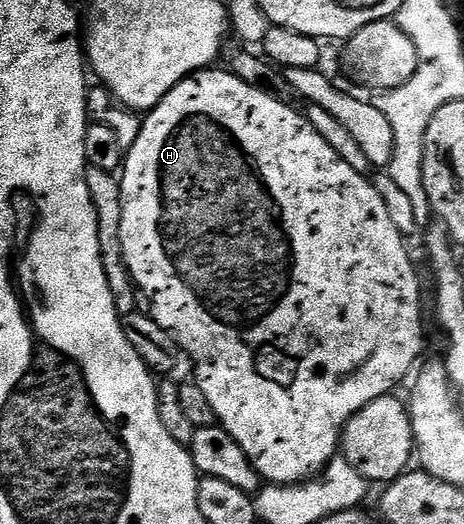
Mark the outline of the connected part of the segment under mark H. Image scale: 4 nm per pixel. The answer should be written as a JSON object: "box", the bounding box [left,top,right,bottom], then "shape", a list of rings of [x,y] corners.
{"box":[121,68,424,486],"shape":[[[208,68],[199,71],[198,74],[191,75],[184,82],[179,82],[157,105],[142,119],[143,127],[137,136],[131,150],[126,151],[121,167],[121,185],[123,188],[123,211],[121,212],[121,248],[123,249],[123,263],[127,266],[127,271],[131,274],[132,283],[152,302],[151,317],[165,332],[172,334],[177,340],[180,351],[184,355],[191,357],[191,362],[195,365],[195,374],[193,380],[205,392],[209,404],[213,407],[216,421],[222,426],[237,444],[241,444],[241,452],[249,456],[253,468],[259,473],[260,479],[264,483],[272,486],[297,486],[300,482],[310,482],[311,479],[319,477],[327,465],[331,463],[332,458],[336,457],[341,450],[341,439],[343,429],[347,426],[349,419],[365,404],[373,404],[373,400],[386,398],[392,393],[391,390],[407,373],[410,375],[416,369],[417,363],[424,357],[423,354],[423,294],[419,291],[419,274],[415,271],[415,266],[411,263],[411,254],[407,251],[405,236],[397,232],[397,224],[389,220],[389,211],[385,208],[385,200],[377,192],[374,181],[368,175],[353,172],[325,140],[313,128],[311,121],[302,113],[299,114],[292,107],[293,105],[282,102],[281,99],[274,99],[256,87],[250,87],[245,80],[241,80],[235,73],[228,72],[226,69],[215,70]]]}

